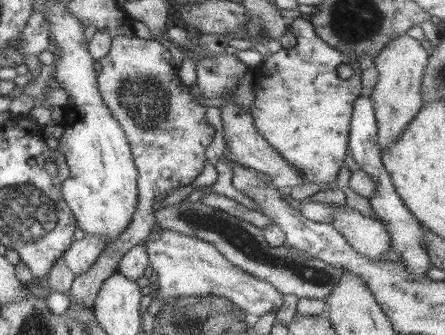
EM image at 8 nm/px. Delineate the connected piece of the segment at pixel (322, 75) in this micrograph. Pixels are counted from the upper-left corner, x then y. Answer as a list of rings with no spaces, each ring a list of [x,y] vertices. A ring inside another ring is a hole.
[[[303,16],[293,19],[288,27],[296,37],[297,44],[292,48],[281,48],[277,53],[264,57],[263,62],[252,70],[254,77],[253,86],[256,95],[253,105],[250,107],[251,115],[253,116],[257,131],[267,140],[267,143],[269,143],[271,147],[274,147],[276,153],[279,153],[287,163],[291,163],[295,169],[299,169],[299,171],[303,173],[301,174],[301,177],[303,177],[301,185],[311,185],[311,183],[315,183],[315,185],[327,185],[327,187],[331,187],[331,185],[335,183],[335,179],[337,179],[339,169],[345,164],[345,157],[349,152],[348,135],[350,134],[351,115],[353,115],[353,105],[356,99],[359,99],[359,96],[363,95],[363,89],[361,88],[361,74],[363,71],[359,67],[359,60],[351,59],[351,57],[341,53],[341,51],[333,49],[331,45],[327,45],[327,43],[316,34],[315,27],[313,27],[313,24],[307,17]],[[339,65],[349,65],[349,67],[353,69],[353,74],[348,79],[342,79],[339,74],[337,74],[337,67],[339,67]]]

